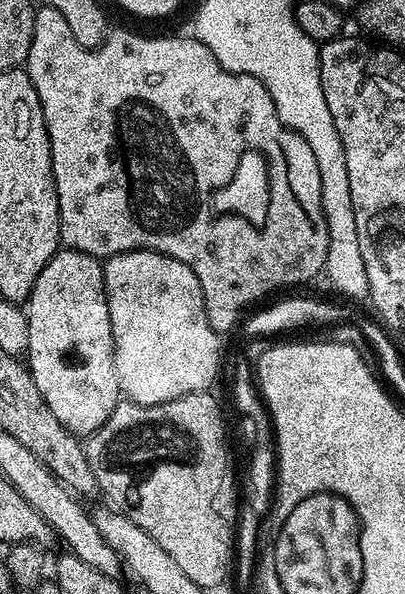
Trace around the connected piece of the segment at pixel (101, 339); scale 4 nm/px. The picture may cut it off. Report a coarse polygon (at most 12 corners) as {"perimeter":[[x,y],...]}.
{"perimeter":[[60,248],[25,364],[86,439],[121,400],[100,258]]}

